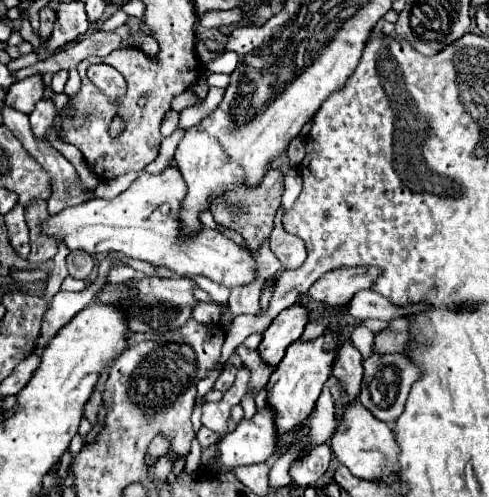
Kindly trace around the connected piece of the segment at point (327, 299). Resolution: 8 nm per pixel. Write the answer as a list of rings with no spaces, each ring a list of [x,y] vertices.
[[[344,267],[322,275],[308,291],[308,295],[326,305],[346,305],[358,291],[370,289],[380,277],[380,269],[372,267]]]

